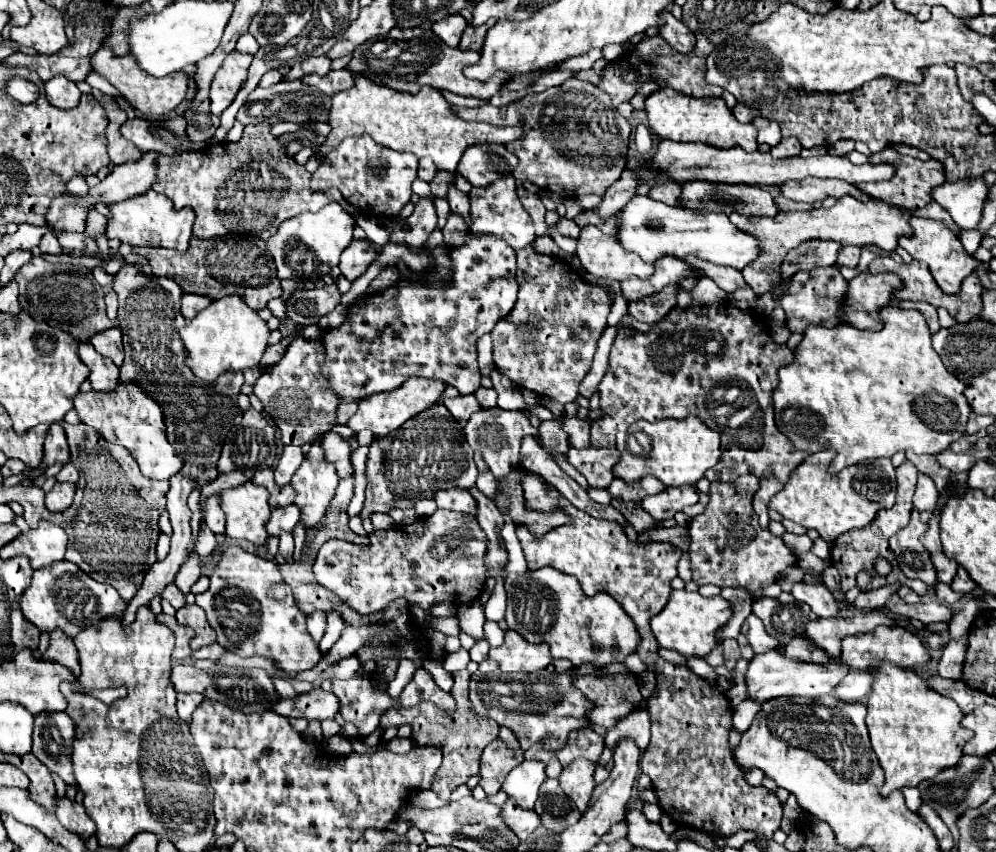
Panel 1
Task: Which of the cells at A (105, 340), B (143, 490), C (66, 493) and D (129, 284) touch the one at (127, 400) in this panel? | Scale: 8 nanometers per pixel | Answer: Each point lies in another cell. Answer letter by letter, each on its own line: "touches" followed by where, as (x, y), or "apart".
A: apart
B: touches (126, 449)
C: apart
D: touches (172, 445)

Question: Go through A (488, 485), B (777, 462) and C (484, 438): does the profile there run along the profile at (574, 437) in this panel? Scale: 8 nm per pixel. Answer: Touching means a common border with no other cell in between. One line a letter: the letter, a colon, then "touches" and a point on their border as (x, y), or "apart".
A: apart
B: touches (589, 435)
C: apart

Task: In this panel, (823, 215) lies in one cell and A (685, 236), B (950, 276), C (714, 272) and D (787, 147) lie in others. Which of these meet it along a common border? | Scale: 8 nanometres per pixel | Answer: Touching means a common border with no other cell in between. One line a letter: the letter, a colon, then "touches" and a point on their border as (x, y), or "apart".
A: touches (759, 245)
B: touches (906, 235)
C: touches (744, 278)
D: apart

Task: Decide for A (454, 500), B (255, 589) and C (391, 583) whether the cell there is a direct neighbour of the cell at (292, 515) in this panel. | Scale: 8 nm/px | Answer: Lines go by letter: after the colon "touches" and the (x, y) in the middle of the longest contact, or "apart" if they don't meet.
A: apart
B: apart
C: apart

